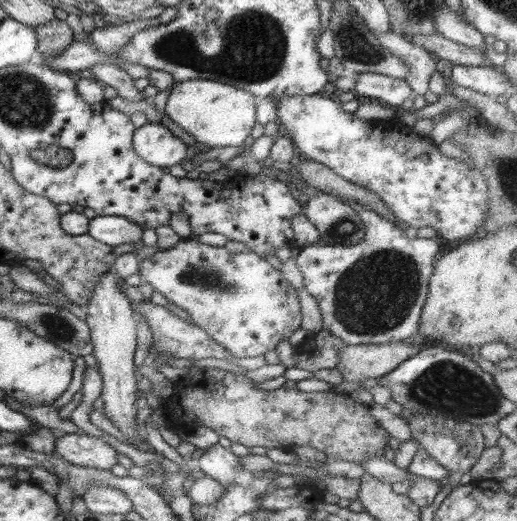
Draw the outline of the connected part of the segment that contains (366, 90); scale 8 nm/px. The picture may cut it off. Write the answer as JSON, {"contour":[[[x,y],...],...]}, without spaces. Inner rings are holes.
{"contour":[[[357,73],[353,93],[356,97],[375,97],[389,107],[400,108],[403,101],[415,95],[404,79],[393,79],[376,73]]]}

